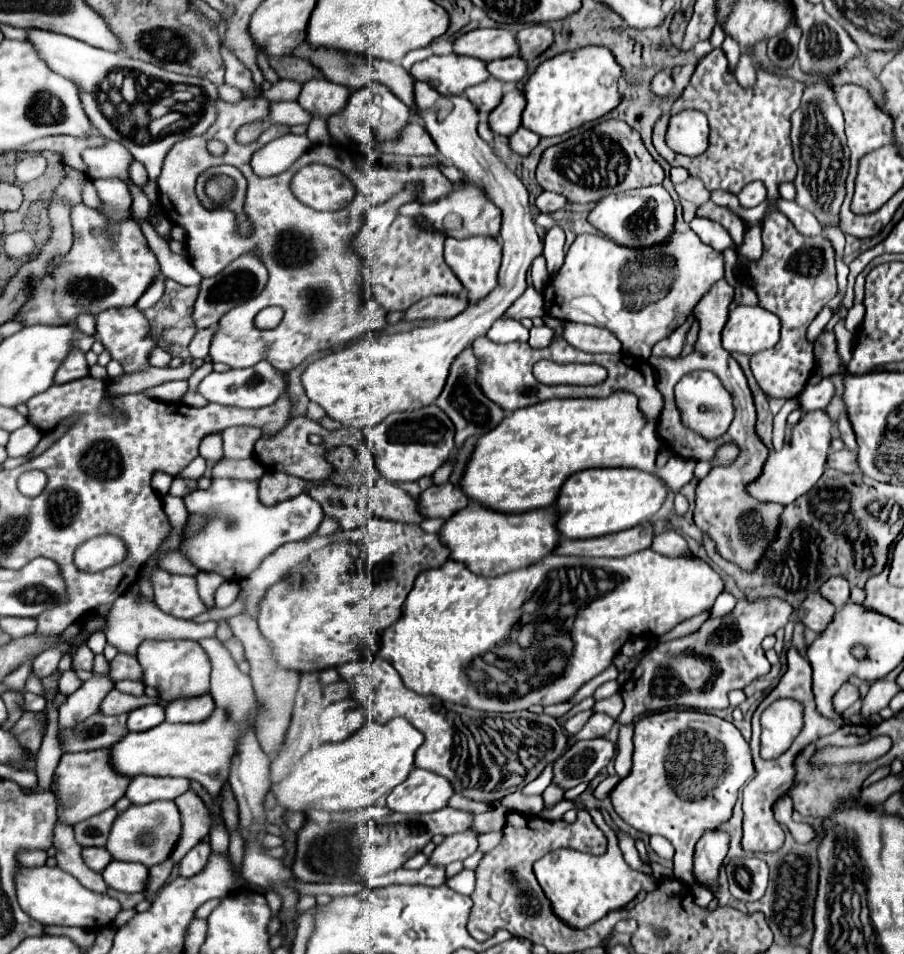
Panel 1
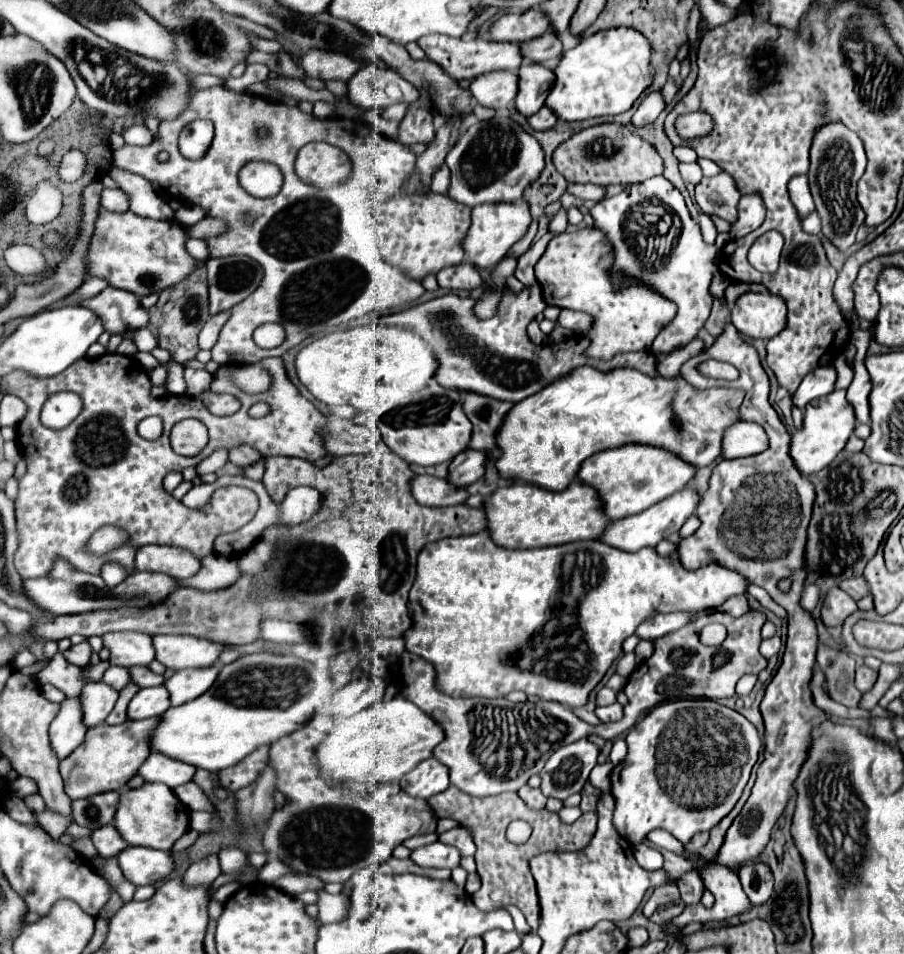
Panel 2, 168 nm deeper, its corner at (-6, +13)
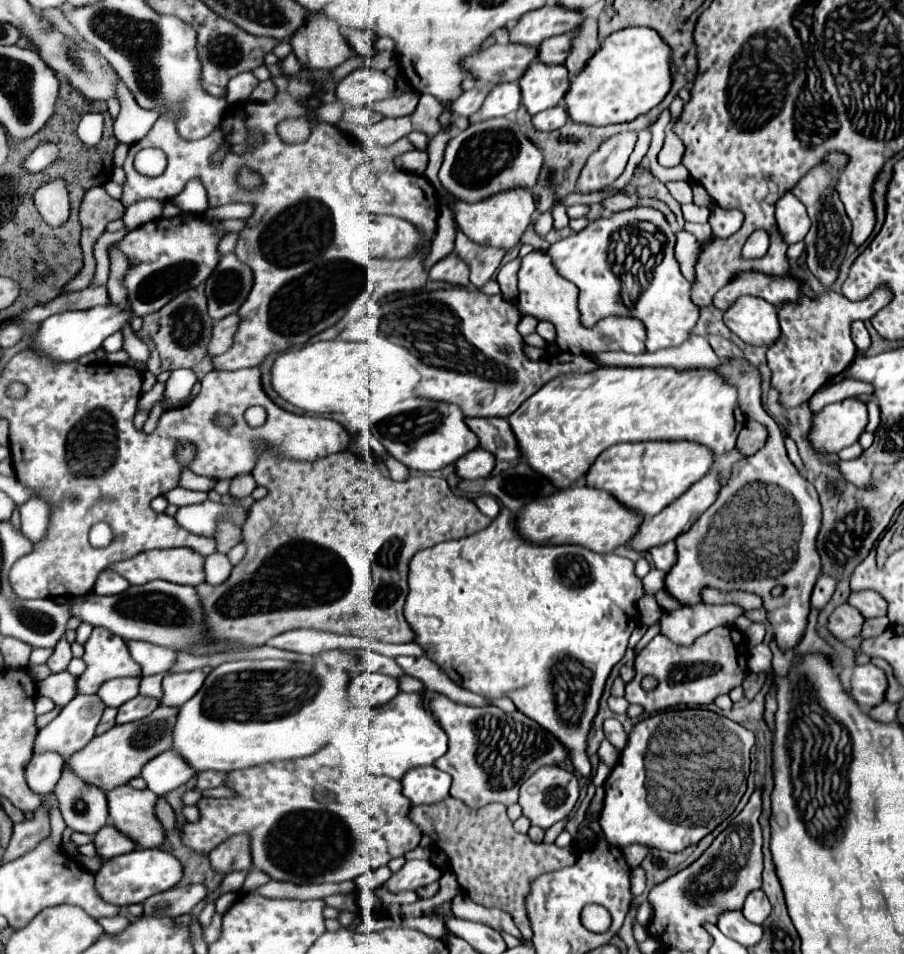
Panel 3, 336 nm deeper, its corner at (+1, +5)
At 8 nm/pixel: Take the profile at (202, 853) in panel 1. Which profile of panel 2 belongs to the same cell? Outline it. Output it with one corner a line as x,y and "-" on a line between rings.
209,855
207,859
199,861
199,863
193,863
185,875
183,875
183,883
189,887
209,887
217,877
221,875
221,869
219,869
219,859
217,855

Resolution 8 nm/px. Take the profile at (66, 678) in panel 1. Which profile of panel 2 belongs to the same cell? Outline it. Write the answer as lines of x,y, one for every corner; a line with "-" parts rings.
57,653
49,665
37,673
37,681
55,685
65,693
65,697
77,697
85,685
81,679
81,667
67,663
61,653

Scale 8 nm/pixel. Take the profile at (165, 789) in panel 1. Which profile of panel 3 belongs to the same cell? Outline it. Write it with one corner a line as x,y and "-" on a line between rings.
172,751
160,753
142,767
142,779
146,781
146,787
154,791
158,797
178,789
194,773
196,771
182,757
176,757

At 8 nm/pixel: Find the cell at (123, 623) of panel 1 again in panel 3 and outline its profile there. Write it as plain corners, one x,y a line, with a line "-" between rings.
94,627
84,649
86,671
78,677
78,693
96,693
104,681
114,677
140,675
140,667
130,657
126,641
102,627

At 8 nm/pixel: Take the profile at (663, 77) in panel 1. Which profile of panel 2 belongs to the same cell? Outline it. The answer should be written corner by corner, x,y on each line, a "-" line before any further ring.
661,91
659,93
651,93
641,105
639,109
635,111
635,115
631,117
631,123
627,125
631,131
637,131
641,127
647,127
651,123
655,123
655,119
659,117
659,113
665,109
665,103
663,103
663,97
661,97

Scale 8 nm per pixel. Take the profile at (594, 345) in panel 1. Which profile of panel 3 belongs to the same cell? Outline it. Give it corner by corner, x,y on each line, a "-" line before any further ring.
540,321
536,331
538,331
538,335
542,335
544,341
548,341
548,343
556,339
556,327
554,327
552,323
548,323
548,321

